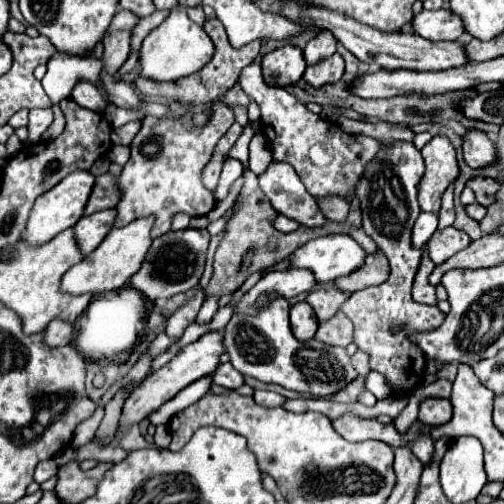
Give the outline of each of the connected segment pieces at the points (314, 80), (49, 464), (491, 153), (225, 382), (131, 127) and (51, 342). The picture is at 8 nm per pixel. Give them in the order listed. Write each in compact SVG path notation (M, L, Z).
M336 52L328 60L308 66L302 80L308 82L310 86L324 86L324 84L342 80L342 74L344 74L344 58Z
M50 458L50 460L44 460L44 462L40 462L40 464L36 466L34 480L36 480L38 484L42 484L42 482L46 482L48 478L52 478L56 472L58 472L58 466L56 466L56 462L54 462L52 458Z
M468 130L462 136L462 150L466 164L472 168L480 168L496 160L496 150L492 140L480 130Z
M226 362L226 364L220 364L216 368L216 372L214 372L214 384L224 386L228 390L238 390L240 386L244 386L244 376L240 372L236 372L230 362Z
M128 122L116 130L112 130L112 144L122 144L122 146L130 146L134 136L138 134L140 130L140 122Z
M52 320L44 330L44 344L50 348L68 346L74 340L74 326L62 320Z

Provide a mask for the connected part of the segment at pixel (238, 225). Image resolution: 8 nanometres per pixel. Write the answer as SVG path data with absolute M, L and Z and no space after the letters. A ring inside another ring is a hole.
M246 168L246 172L244 172L244 184L242 184L242 190L240 190L240 194L236 198L236 204L234 204L234 216L228 220L226 230L224 230L224 238L222 238L222 242L220 242L216 254L214 254L214 272L212 272L212 278L210 278L210 282L208 282L206 290L204 290L206 296L226 296L226 294L236 292L238 286L252 272L256 272L260 268L268 268L268 266L278 264L280 260L284 260L286 256L290 256L294 250L298 250L302 244L310 242L312 238L328 236L328 234L334 234L334 232L348 232L352 228L360 228L360 204L358 204L358 198L354 198L350 202L350 212L348 212L346 222L332 222L332 220L328 220L320 228L300 226L296 232L284 234L284 232L278 232L274 228L276 216L278 216L278 212L272 208L270 200L266 200L264 192L258 188L256 174L250 168ZM250 248L256 248L252 266L250 268L242 268L244 254Z

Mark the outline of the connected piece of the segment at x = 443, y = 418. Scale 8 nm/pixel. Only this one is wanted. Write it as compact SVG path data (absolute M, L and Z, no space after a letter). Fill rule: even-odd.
M426 398L420 404L420 422L430 424L430 426L442 426L450 420L452 416L452 404L446 398Z

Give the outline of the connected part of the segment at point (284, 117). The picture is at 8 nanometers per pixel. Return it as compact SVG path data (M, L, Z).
M252 62L248 66L242 68L240 72L240 78L238 78L238 84L240 88L260 106L260 122L262 122L262 132L264 136L268 138L270 142L270 148L272 148L272 154L274 158L272 160L282 160L282 162L288 162L296 168L296 172L300 174L302 182L306 184L306 190L312 194L312 196L330 196L330 194L336 194L336 196L346 196L348 192L348 186L356 184L358 178L362 176L362 170L364 170L364 164L368 164L380 150L380 142L376 138L368 138L368 136L352 136L352 134L346 134L336 122L328 122L328 120L322 120L318 114L310 112L302 102L298 102L290 92L286 92L284 88L272 88L264 82L262 78L262 72L260 72L260 64L258 62Z

